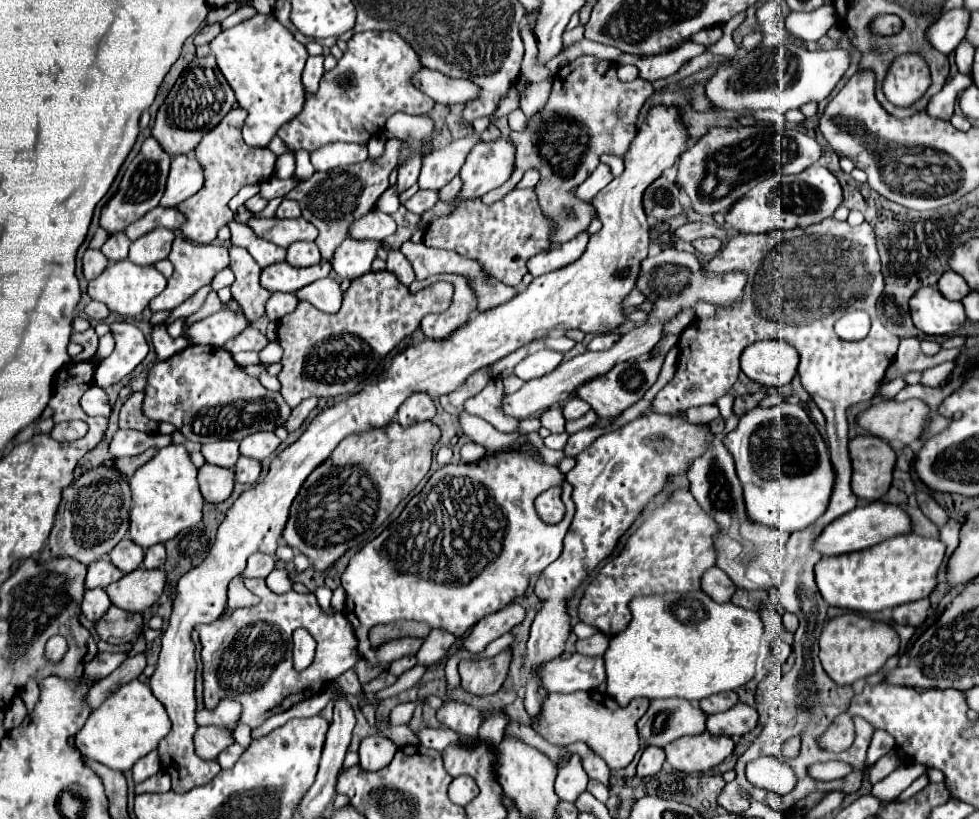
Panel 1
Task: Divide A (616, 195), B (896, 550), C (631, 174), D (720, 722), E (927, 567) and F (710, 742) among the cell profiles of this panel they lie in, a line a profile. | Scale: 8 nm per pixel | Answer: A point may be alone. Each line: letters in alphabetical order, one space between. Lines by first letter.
A C
B E
D
F

